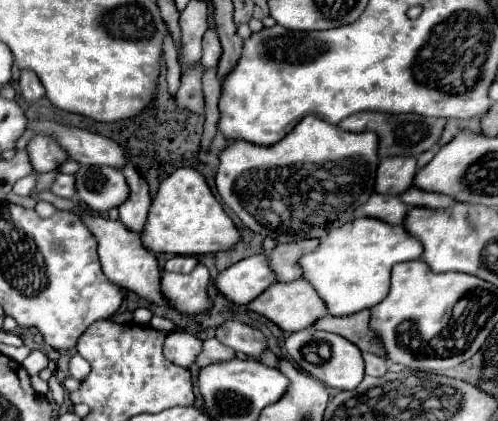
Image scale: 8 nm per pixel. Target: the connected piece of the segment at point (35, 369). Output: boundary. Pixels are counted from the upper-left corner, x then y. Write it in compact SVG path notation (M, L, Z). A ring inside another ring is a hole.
M32 351L24 361L22 361L22 367L30 373L30 375L38 375L42 369L48 367L48 357L42 353L42 351Z

